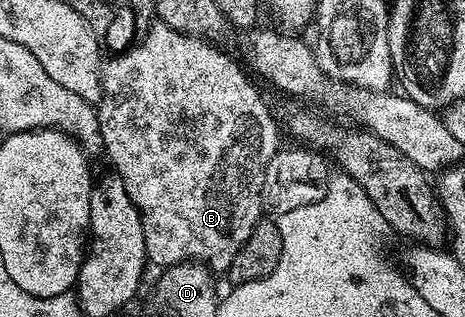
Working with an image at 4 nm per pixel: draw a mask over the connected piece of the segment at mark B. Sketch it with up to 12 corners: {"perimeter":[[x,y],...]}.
{"perimeter":[[154,20],[101,66],[148,264],[224,274],[279,148],[216,44]]}

